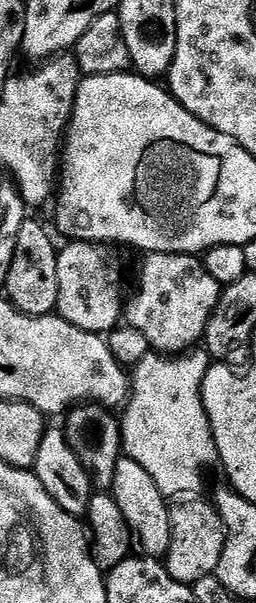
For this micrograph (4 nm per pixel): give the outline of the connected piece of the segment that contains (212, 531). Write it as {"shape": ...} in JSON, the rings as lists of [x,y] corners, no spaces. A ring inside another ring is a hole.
{"shape":[[[187,499],[171,510],[170,543],[163,564],[175,581],[187,586],[214,574],[220,565],[221,553],[227,540],[227,526],[214,504],[208,500]]]}

